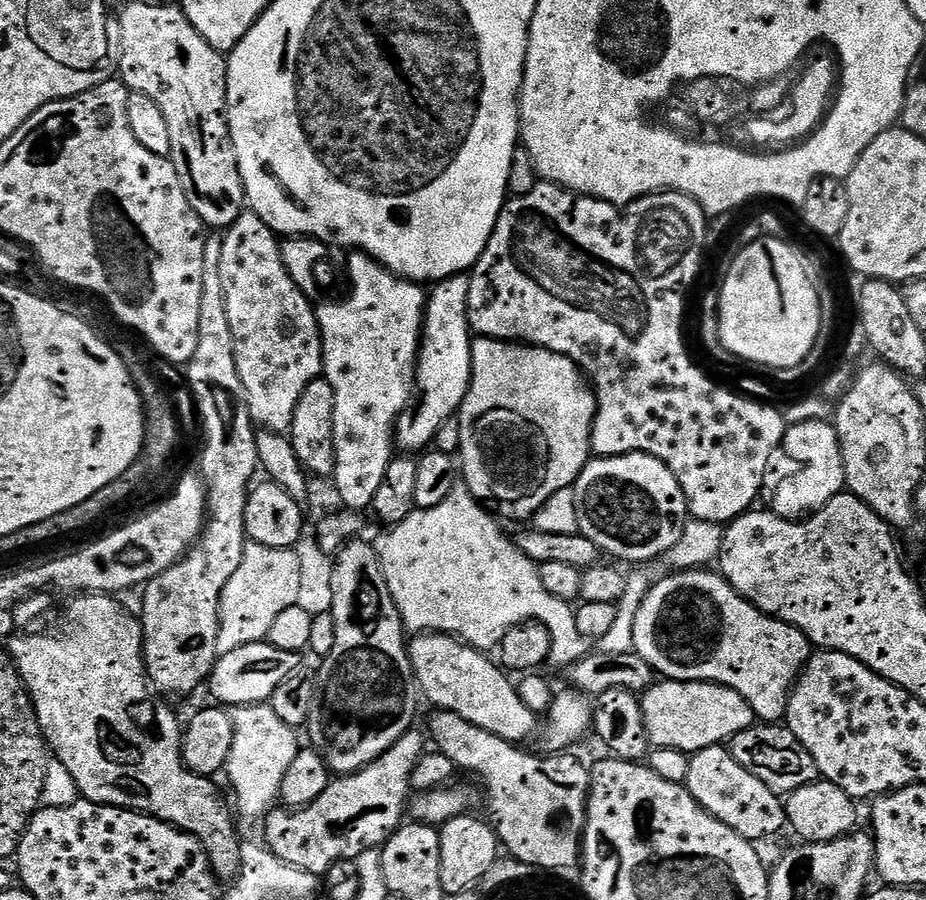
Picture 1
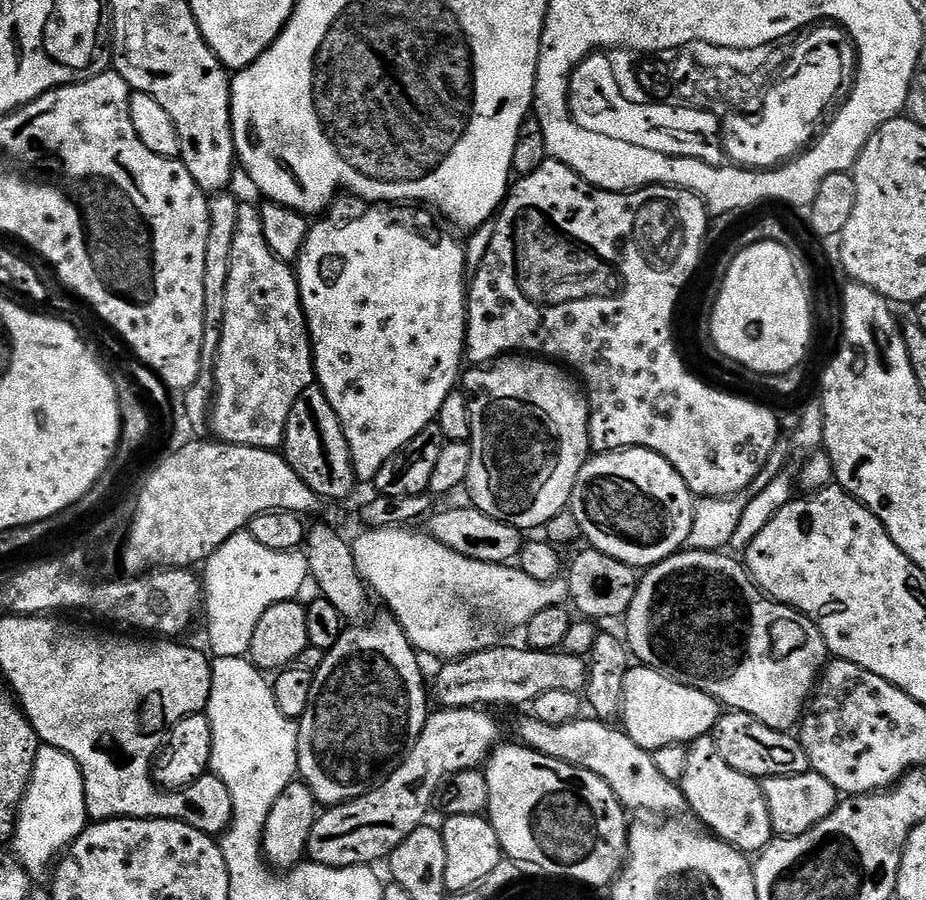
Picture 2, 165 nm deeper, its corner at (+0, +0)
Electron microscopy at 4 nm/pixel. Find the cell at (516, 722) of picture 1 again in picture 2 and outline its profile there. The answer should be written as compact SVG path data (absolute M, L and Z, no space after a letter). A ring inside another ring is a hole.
M535 718L527 719L520 724L519 736L527 747L582 770L590 770L590 774L598 774L598 778L614 790L618 802L626 810L641 808L644 812L669 812L672 818L679 817L676 815L685 811L684 794L679 784L662 778L658 766L654 766L652 753L638 746L638 742L630 739L627 732L616 730L609 723L595 718L581 718L562 726L549 726L547 722L538 722Z

